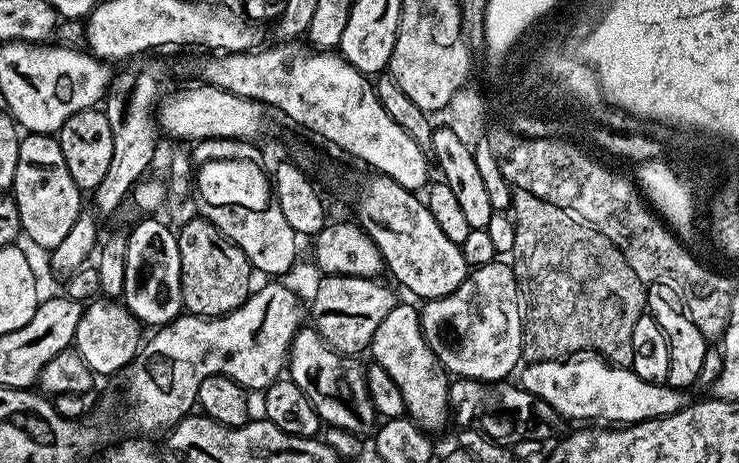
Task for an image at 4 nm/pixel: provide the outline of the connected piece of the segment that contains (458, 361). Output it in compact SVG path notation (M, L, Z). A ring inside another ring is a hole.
M493 262L469 271L453 293L429 300L419 309L420 328L438 362L453 377L503 381L517 371L524 355L522 297L507 263Z

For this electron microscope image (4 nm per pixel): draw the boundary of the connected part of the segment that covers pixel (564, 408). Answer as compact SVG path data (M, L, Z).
M590 354L565 360L536 360L524 367L518 374L519 386L552 405L561 419L567 421L590 422L592 418L600 418L602 422L627 426L678 413L690 404L683 389L672 388L667 383L646 382L631 367L613 365Z

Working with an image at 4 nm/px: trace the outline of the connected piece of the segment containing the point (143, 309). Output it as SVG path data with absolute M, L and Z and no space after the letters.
M144 218L136 229L128 232L126 250L126 282L122 303L141 325L163 326L181 315L184 299L180 293L180 255L176 232L168 229L160 218Z

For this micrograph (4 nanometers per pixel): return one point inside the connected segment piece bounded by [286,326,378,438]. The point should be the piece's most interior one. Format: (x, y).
(336, 386)

